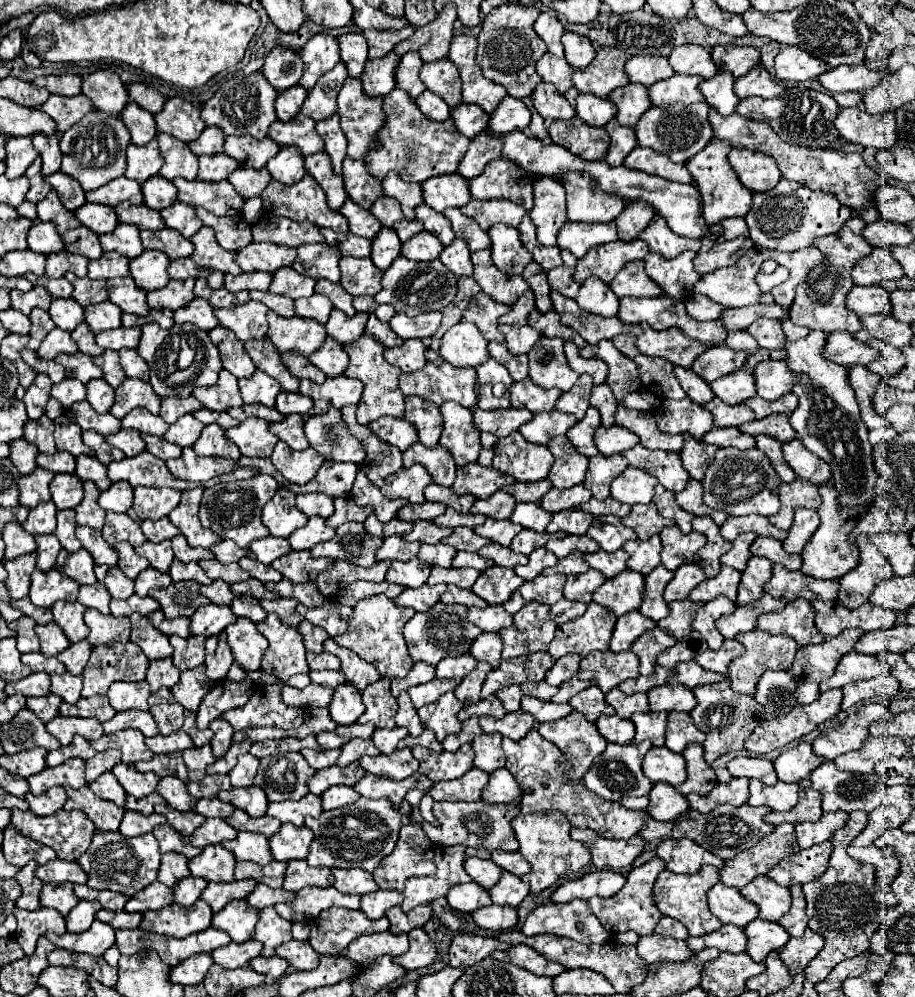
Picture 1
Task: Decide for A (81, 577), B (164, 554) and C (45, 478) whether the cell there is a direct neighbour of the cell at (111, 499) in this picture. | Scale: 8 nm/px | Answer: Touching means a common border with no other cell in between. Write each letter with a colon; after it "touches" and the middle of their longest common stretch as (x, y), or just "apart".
A: apart
B: apart
C: apart

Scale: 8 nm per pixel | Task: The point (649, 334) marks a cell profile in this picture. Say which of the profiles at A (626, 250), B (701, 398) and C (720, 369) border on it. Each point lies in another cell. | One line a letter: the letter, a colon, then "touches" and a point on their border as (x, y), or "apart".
A: apart
B: touches (682, 366)
C: touches (700, 354)

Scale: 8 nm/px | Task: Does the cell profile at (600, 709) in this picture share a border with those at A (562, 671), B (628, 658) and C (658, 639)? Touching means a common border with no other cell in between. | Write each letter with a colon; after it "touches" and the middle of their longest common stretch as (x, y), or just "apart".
A: apart
B: touches (600, 688)
C: apart

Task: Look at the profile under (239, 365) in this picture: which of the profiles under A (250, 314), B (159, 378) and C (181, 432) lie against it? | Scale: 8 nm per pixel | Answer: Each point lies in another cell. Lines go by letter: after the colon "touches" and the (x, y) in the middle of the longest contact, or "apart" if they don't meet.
A: touches (232, 332)
B: touches (216, 348)
C: apart

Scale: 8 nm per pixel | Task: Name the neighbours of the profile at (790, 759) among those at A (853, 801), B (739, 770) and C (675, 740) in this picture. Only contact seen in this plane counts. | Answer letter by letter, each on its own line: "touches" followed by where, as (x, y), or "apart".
A: touches (815, 768)
B: touches (775, 771)
C: apart

